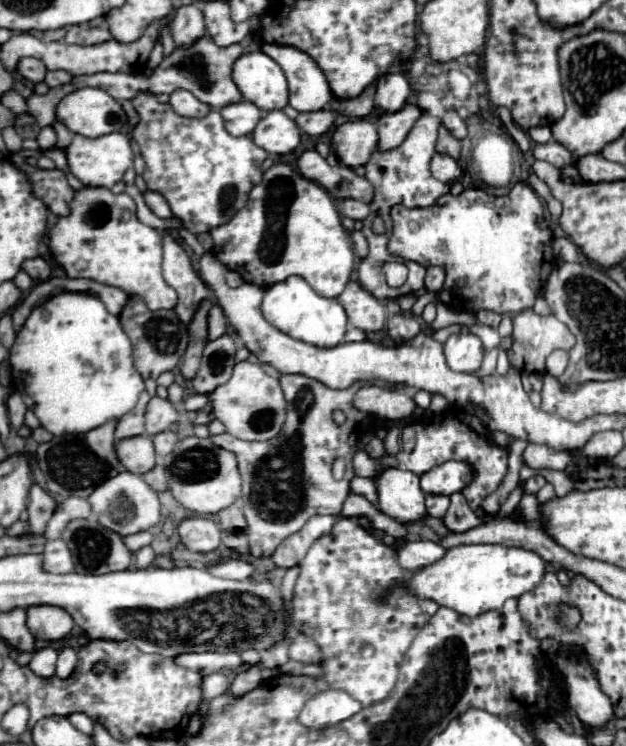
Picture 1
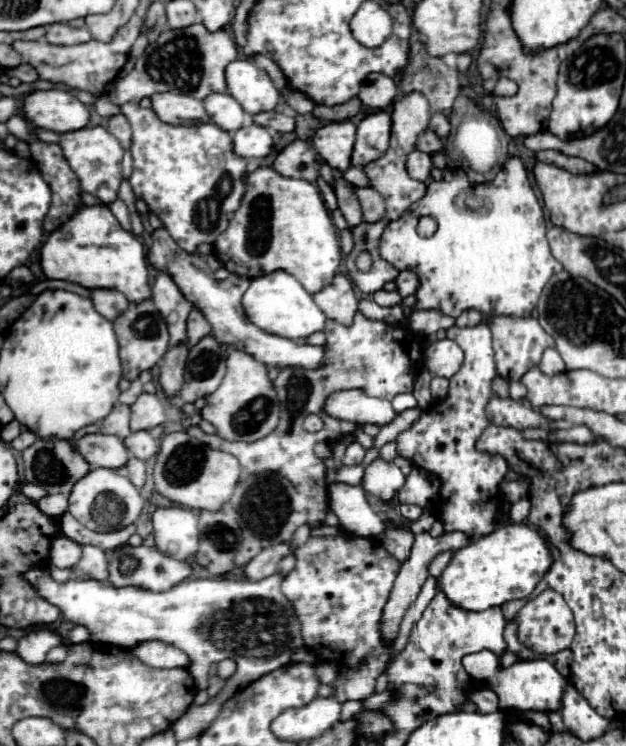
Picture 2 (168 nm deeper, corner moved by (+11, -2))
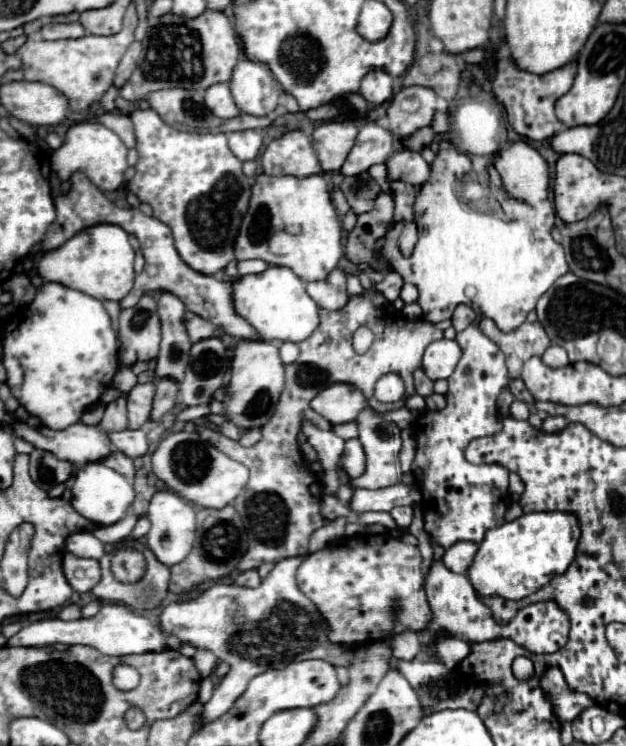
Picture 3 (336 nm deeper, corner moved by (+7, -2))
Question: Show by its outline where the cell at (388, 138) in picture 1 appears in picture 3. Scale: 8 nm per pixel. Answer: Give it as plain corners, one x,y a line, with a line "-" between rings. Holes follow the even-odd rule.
368,121
362,125
356,145
352,147
344,167
340,169
342,175
360,175
368,167
376,163
386,163
394,151
394,139
388,129
382,125

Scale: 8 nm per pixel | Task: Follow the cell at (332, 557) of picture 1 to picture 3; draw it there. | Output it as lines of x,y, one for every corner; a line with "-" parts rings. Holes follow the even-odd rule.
384,533
384,535
354,535
340,541
330,543
328,547
312,553
300,567
298,567
298,587
300,591
316,605
322,617
328,623
328,639
342,647
366,645
380,641
384,635
397,635
406,629
422,631
430,621
432,612
428,605
424,584
425,579
420,573
422,558
418,547
406,545
404,541
-
398,605
401,612
392,616
392,606

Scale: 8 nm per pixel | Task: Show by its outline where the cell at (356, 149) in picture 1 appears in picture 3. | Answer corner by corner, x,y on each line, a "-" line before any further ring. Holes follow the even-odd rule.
328,121
314,129
312,143
324,171
338,171
354,147
358,129
352,121

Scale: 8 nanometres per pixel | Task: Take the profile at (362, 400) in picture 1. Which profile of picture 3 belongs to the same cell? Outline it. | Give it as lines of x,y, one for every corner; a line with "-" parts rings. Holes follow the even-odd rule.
334,383
332,387
326,387
324,391
320,391
320,395
316,395
312,409
326,417
330,423
340,425
354,421
360,411
370,409
370,403
360,389
348,383

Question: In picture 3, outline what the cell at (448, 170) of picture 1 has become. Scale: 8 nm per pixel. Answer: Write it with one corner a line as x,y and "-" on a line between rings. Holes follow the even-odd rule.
400,151
400,153
392,153
392,157
388,159
388,179
400,179
406,183
412,183
416,187
420,187
422,183
426,183
430,177
430,165
424,161
424,157
416,151

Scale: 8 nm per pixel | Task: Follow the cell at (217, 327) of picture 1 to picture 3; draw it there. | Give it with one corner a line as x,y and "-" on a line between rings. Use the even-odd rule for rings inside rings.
188,311
186,317
184,317
184,321
186,321
186,329
188,329
188,335
190,335
192,343
196,343
200,339
214,337
214,333
216,333
216,327
212,327
212,323
208,323
206,319
202,319
196,313

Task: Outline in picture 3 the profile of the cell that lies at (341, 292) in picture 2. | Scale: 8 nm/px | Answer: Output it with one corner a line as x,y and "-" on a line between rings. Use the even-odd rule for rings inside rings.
334,269
328,279
320,283
308,283
306,285
308,295
328,311
338,311
346,307
348,303
348,289
346,289
346,273
342,269

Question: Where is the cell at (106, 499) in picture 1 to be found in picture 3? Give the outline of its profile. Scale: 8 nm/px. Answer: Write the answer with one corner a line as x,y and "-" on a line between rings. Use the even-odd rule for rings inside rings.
88,463
88,467
82,467
76,473
76,481
72,487
72,507
86,517
88,521
96,523
96,525
114,525
118,523
128,507
134,503
134,485
132,481
128,481
124,475
116,473
114,469
106,467
104,463

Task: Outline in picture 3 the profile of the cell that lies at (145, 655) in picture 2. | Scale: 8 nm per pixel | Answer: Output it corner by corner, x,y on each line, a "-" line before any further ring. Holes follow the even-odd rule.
104,605
100,609
98,615
90,617
90,619
76,619
76,621
62,621
62,619
44,619
44,621
36,621
26,625
20,633
16,633
14,637
8,639
10,647
52,647
56,643
62,645
90,645
98,651
102,651
104,655
132,655
132,653
162,653
168,651
168,643
162,635
162,631
154,625
152,619
144,617
144,615
136,615
132,613
128,607
124,605

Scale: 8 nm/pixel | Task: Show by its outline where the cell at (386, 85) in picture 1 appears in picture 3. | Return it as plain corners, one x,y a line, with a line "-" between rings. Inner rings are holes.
368,71
368,75
362,79
360,95
371,105
382,105
392,97
392,85
394,85
394,79
388,73

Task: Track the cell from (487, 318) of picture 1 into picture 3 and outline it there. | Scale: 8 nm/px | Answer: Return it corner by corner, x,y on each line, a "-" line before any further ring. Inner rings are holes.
468,305
456,307
456,311
454,311
454,315
452,315
452,325
454,325
456,331
466,329
466,327
468,327
470,323
474,323
474,321
476,321
476,313
472,311
472,307
468,307

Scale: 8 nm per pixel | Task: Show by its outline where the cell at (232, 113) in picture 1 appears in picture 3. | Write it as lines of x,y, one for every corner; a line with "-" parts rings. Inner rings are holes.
216,83
206,91
206,107
220,119
232,119
240,115
228,83

